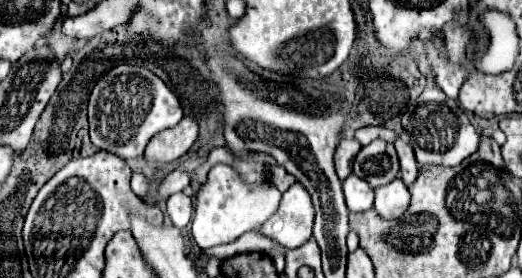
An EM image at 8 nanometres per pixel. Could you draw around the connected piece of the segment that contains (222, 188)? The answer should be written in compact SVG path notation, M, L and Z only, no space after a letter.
M214 164L208 172L208 182L196 194L196 214L192 220L192 238L196 244L206 250L218 244L228 244L240 238L244 232L254 226L264 224L268 214L274 212L272 206L278 206L280 192L274 184L268 186L248 186L228 164Z

